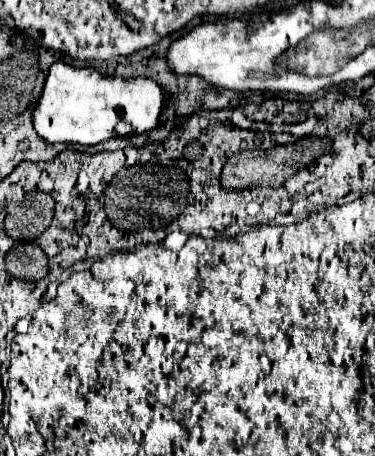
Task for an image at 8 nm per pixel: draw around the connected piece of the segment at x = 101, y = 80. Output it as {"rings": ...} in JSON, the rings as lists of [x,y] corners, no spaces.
{"rings":[[[55,62],[51,66],[51,72],[47,76],[43,96],[33,112],[33,126],[41,138],[45,138],[49,144],[99,144],[115,136],[123,136],[119,132],[123,124],[123,116],[133,124],[135,132],[149,132],[159,126],[159,116],[163,114],[165,104],[171,100],[171,94],[157,84],[157,80],[151,78],[123,78],[123,76],[107,76],[101,74],[95,68],[75,68],[65,62]]]}

